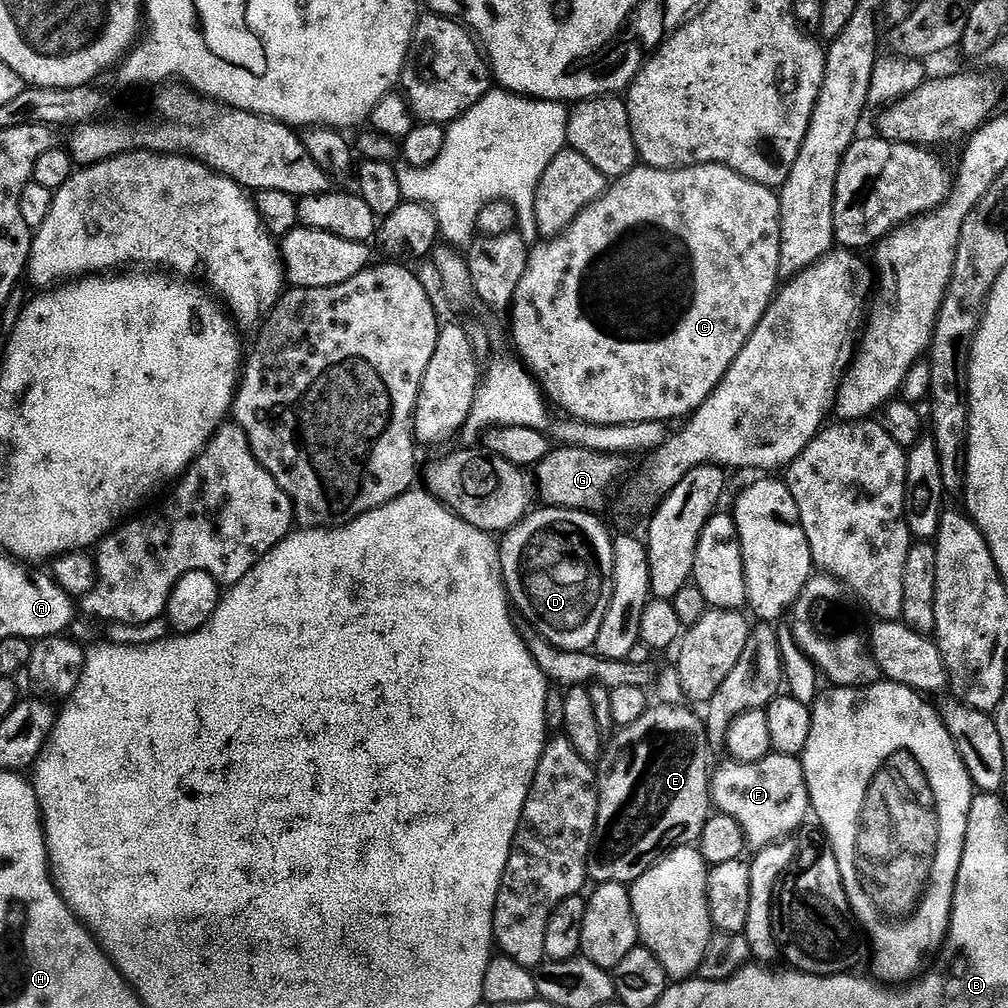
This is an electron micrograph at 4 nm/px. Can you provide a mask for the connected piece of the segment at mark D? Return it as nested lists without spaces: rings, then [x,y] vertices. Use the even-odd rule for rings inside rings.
[[[578,520],[546,524],[524,544],[518,558],[516,584],[506,589],[515,611],[519,615],[521,612],[527,623],[562,651],[589,651],[596,643],[598,630],[602,630],[606,572],[600,569],[596,544],[591,538],[590,530],[582,530],[582,522]]]

